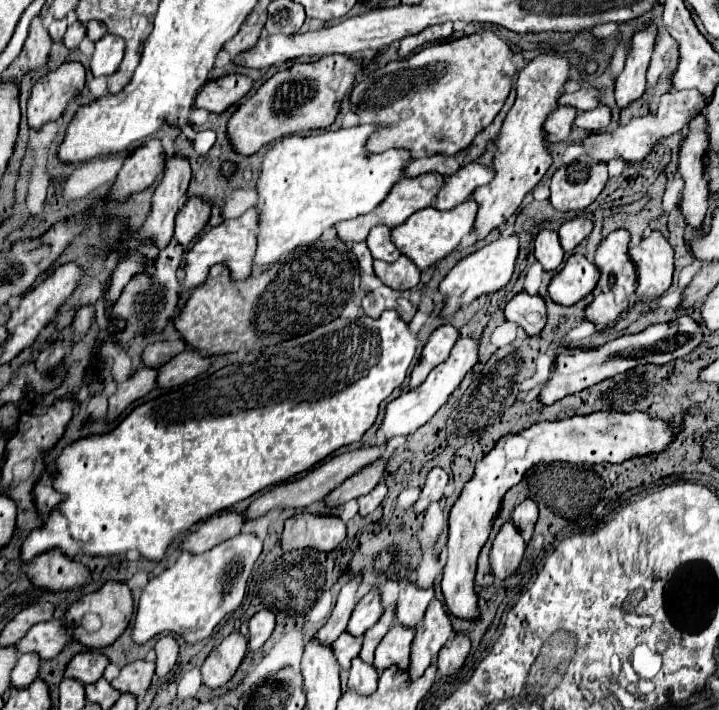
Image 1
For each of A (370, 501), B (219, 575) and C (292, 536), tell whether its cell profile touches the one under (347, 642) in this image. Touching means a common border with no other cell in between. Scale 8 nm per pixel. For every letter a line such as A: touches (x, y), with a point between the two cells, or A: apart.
A: apart
B: apart
C: apart

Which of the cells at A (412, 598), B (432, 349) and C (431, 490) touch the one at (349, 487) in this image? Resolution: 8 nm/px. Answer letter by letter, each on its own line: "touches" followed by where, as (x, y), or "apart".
A: apart
B: apart
C: apart

